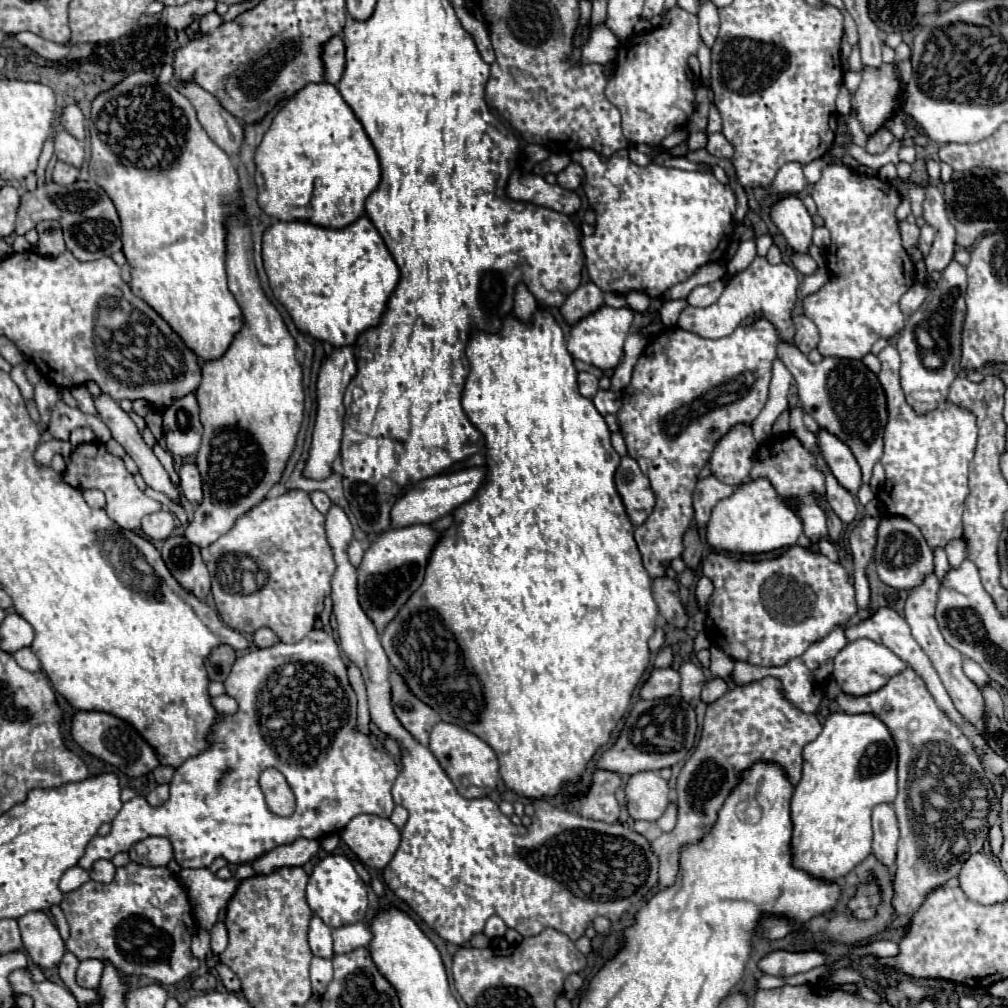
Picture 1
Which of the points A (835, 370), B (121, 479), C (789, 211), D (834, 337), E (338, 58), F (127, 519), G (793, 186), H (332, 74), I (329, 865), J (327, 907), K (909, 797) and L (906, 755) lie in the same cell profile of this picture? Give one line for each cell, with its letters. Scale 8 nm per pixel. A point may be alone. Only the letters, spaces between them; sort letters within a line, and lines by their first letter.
A
B F
C
D
E H
G
I J
K L

